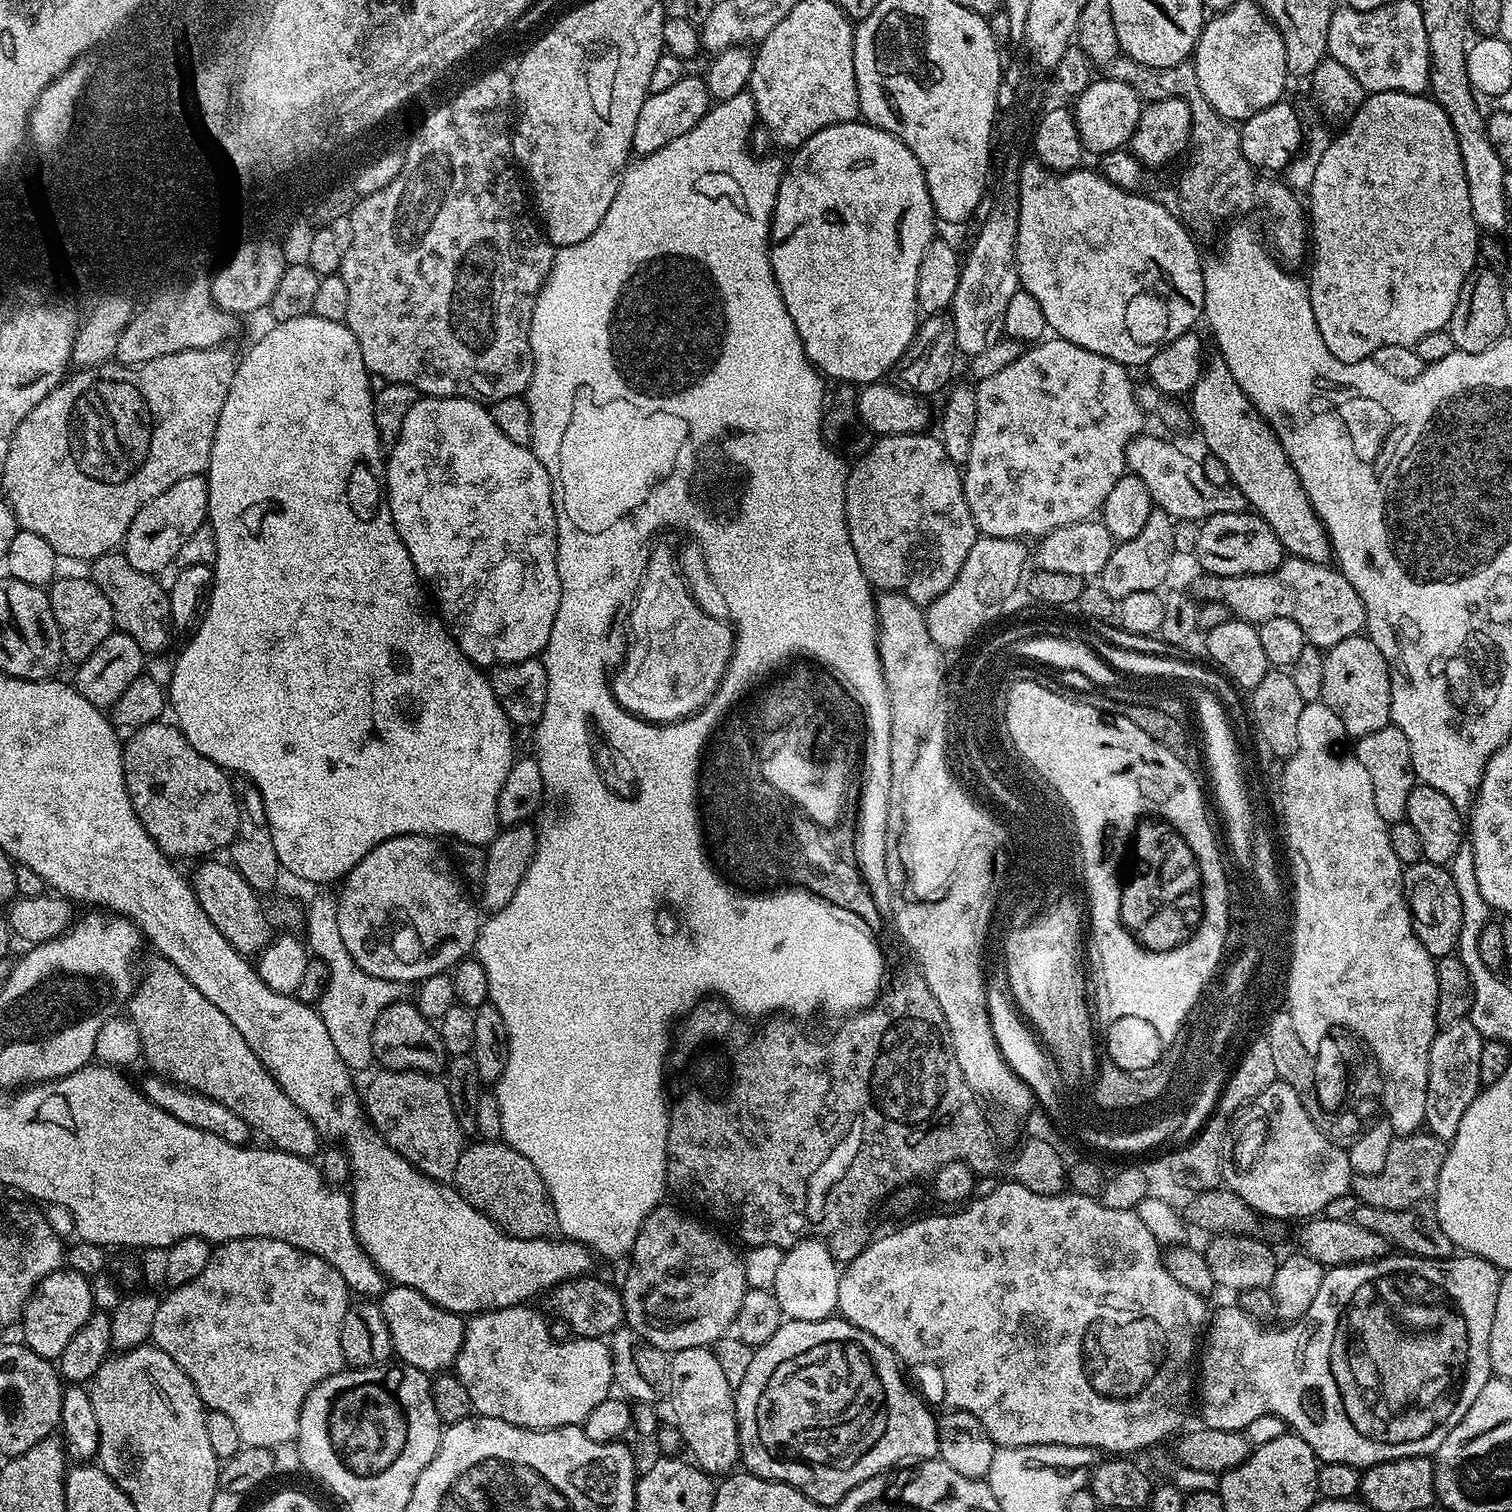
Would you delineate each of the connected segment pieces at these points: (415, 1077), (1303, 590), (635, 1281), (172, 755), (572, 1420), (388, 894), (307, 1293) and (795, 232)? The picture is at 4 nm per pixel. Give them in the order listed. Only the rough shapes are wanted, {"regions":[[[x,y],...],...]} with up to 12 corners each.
{"regions":[[[380,1070],[372,1127],[431,1180],[455,1177],[466,1133],[448,1085]],[[1289,555],[1249,576],[1200,574],[1190,592],[1259,626],[1291,618],[1332,648],[1366,628],[1335,567]],[[680,1208],[642,1222],[627,1327],[715,1345],[749,1290],[743,1255]],[[175,723],[123,745],[130,802],[170,858],[240,830],[229,773]],[[532,1306],[477,1312],[454,1374],[473,1413],[565,1428],[609,1399],[612,1350]],[[430,836],[344,877],[354,962],[419,982],[475,949],[481,909]],[[261,1236],[211,1249],[151,1343],[280,1450],[345,1371],[348,1283]],[[818,130],[768,245],[821,376],[883,381],[937,235],[922,166]]]}

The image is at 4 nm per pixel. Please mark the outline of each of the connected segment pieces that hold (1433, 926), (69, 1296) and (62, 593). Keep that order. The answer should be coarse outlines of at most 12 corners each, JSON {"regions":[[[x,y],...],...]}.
{"regions":[[[1445,865],[1404,868],[1412,932],[1433,958],[1460,943],[1462,898]],[[67,1266],[26,1302],[23,1343],[59,1361],[93,1311],[91,1279]],[[87,575],[47,589],[64,660],[79,662],[116,628]]]}

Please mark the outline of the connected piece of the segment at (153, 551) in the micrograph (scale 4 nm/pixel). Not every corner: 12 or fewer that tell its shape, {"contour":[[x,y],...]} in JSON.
{"contour":[[182,478],[146,502],[122,551],[134,570],[173,567],[208,519],[208,482]]}

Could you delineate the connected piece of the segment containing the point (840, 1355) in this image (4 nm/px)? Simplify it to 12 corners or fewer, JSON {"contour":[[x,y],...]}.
{"contour":[[784,1325],[734,1390],[740,1458],[832,1510],[940,1454],[901,1361]]}

